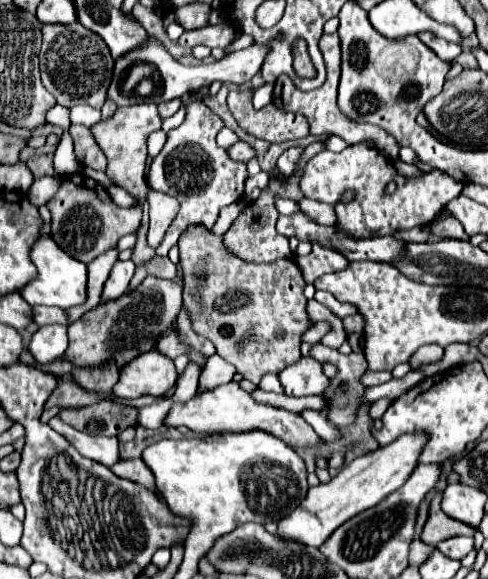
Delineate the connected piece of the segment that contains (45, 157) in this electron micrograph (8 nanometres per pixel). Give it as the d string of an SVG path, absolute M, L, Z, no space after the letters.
M51 152L49 154L41 154L41 156L33 156L25 162L35 179L46 175L53 177L59 176L53 167L53 155L54 153Z

